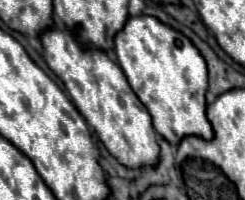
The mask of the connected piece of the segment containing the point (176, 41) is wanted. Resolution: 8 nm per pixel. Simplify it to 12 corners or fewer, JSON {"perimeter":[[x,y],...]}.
{"perimeter":[[129,18],[115,54],[173,146],[213,138],[207,68],[187,36]]}

